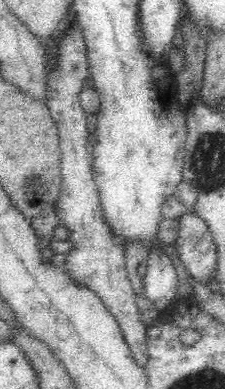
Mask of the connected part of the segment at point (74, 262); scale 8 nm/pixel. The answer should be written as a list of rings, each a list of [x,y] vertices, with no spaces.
[[[72,17],[64,31],[65,37],[59,43],[58,65],[47,73],[46,82],[46,100],[50,116],[58,129],[61,151],[57,215],[59,223],[70,229],[69,240],[73,243],[73,249],[66,253],[64,270],[70,275],[71,282],[89,288],[101,298],[103,305],[117,320],[135,363],[139,367],[145,367],[148,362],[147,324],[143,321],[143,313],[137,308],[136,293],[128,279],[123,241],[111,233],[102,212],[94,176],[92,133],[87,128],[87,113],[80,102],[83,81],[90,73],[84,32]]]

